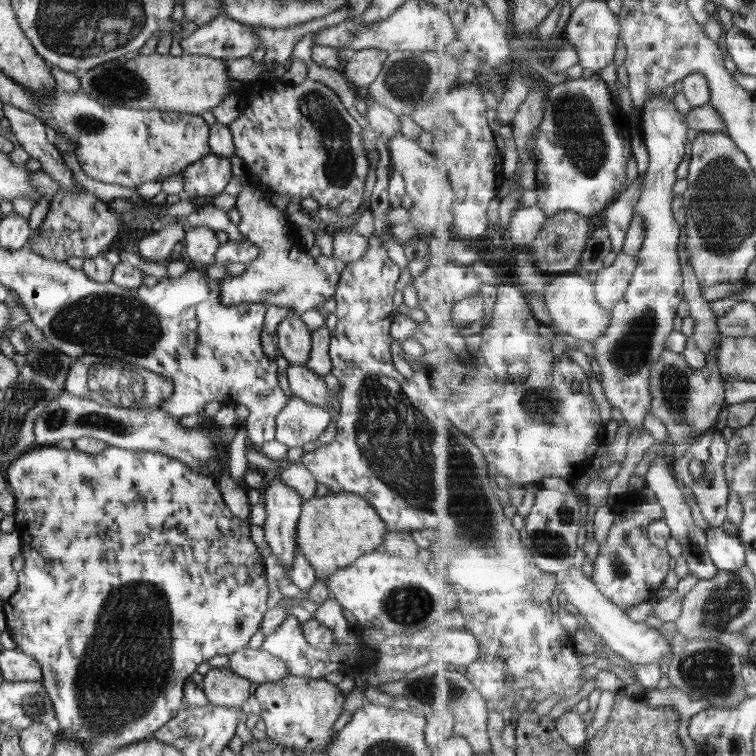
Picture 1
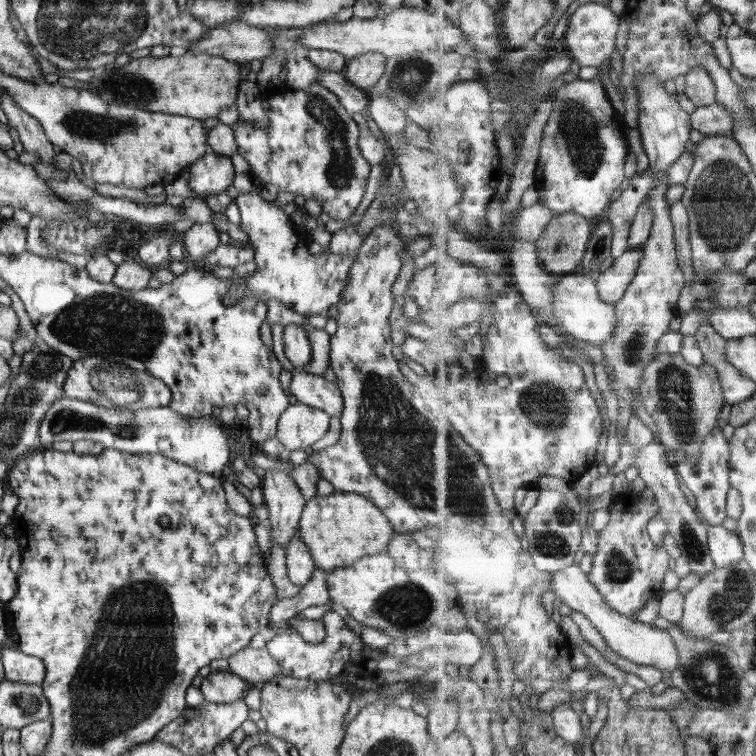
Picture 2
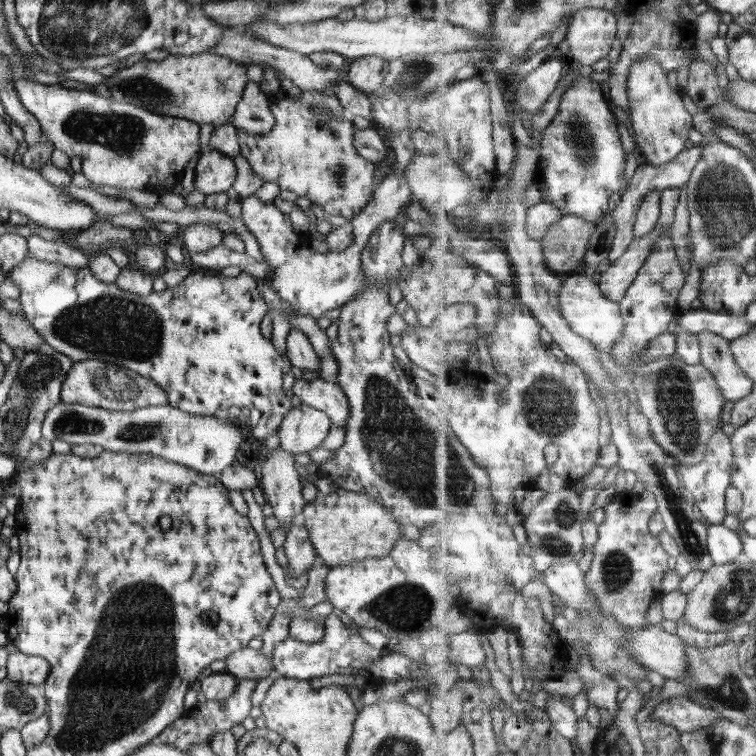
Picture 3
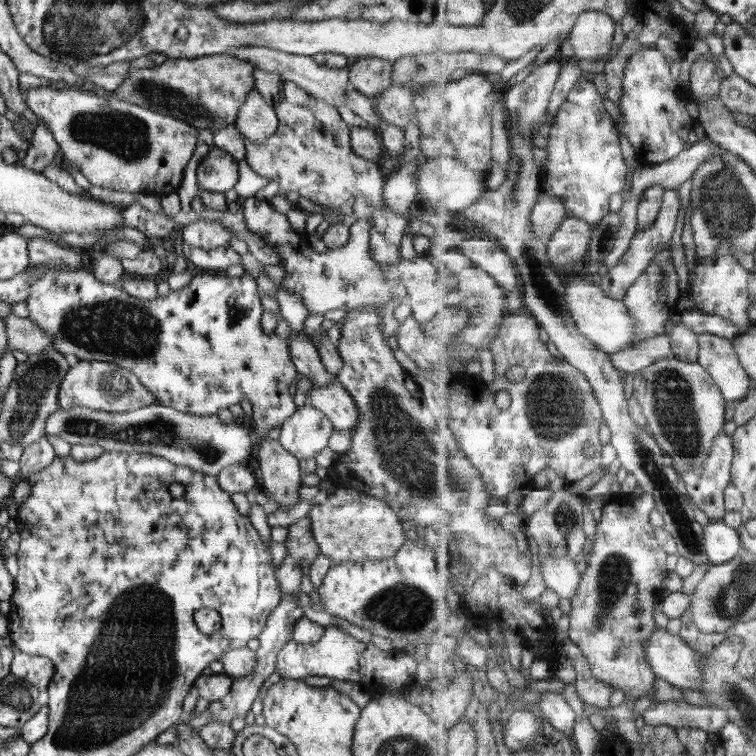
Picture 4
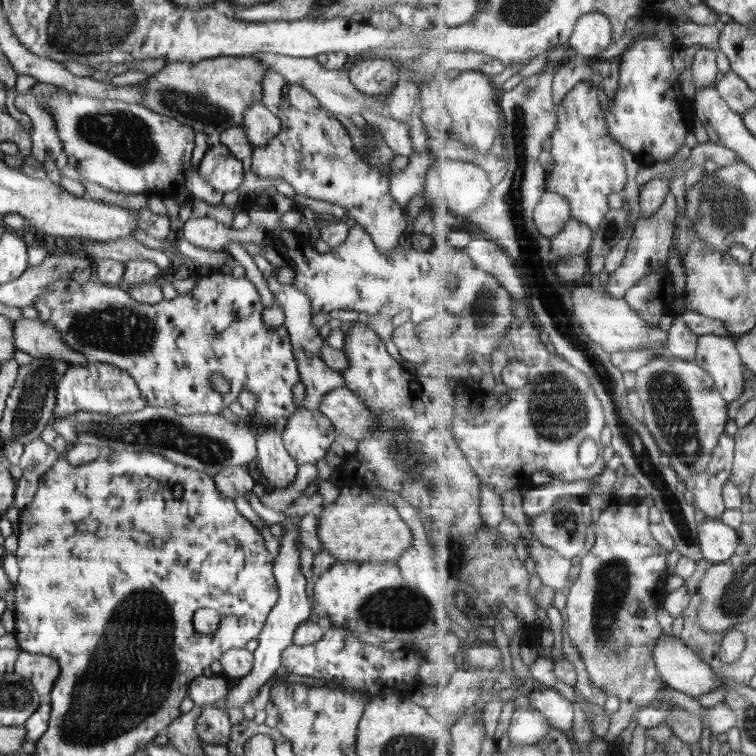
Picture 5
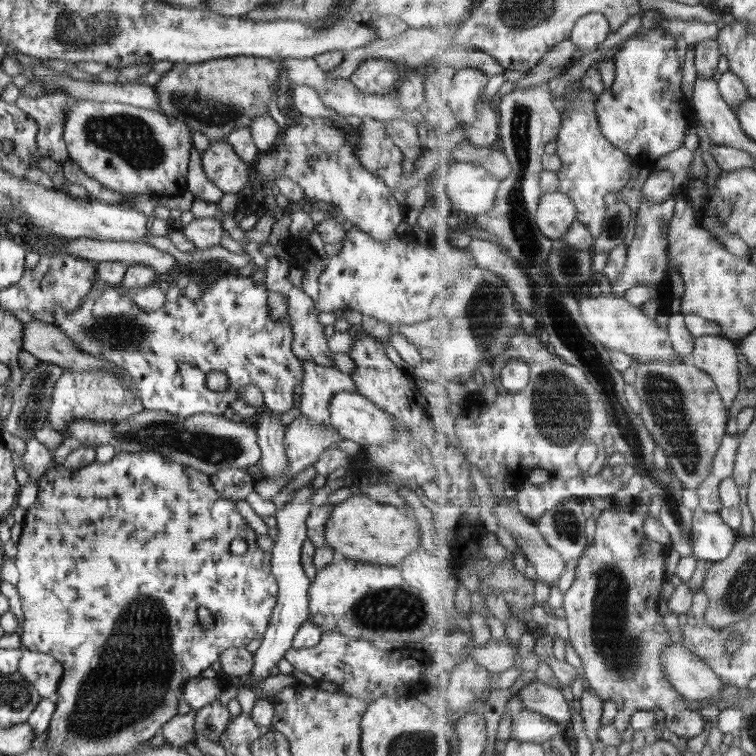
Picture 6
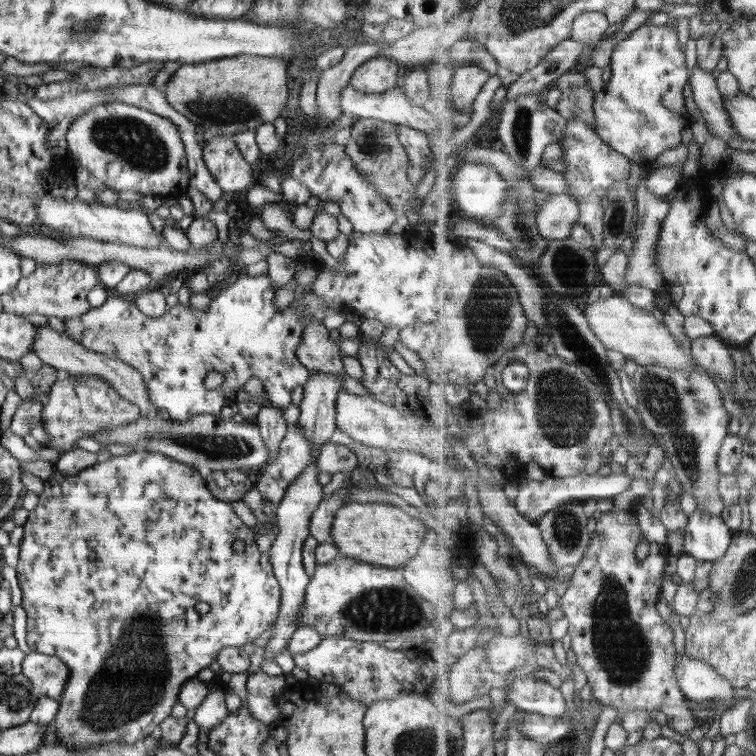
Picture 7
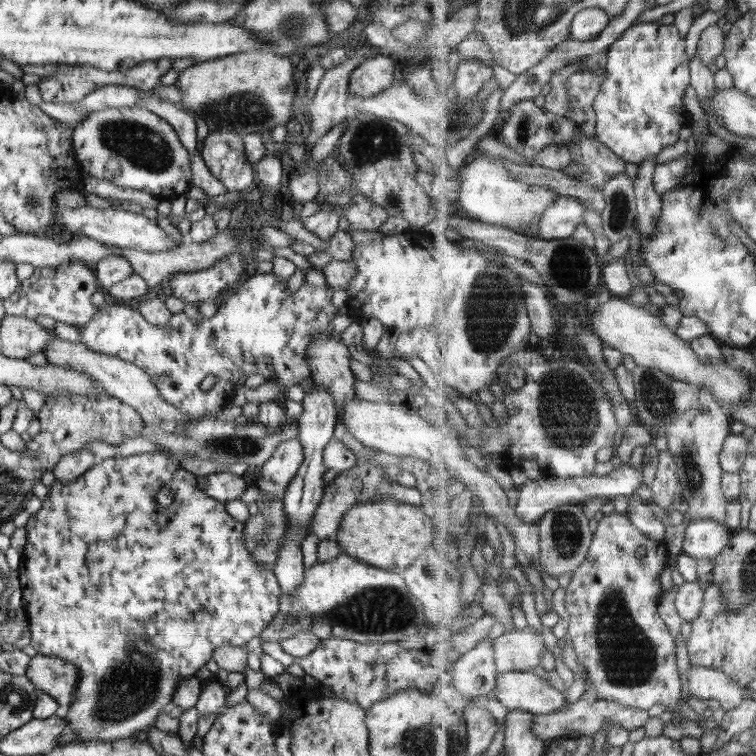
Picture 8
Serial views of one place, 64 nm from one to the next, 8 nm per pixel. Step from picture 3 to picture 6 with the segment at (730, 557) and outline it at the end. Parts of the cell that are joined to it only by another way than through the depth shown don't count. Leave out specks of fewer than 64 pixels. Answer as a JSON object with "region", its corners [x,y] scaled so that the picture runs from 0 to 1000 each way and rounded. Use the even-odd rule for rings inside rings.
{"region":[[[929,669],[919,675],[918,725],[931,741],[954,742],[968,735],[979,701],[970,698],[951,677],[938,677]]]}

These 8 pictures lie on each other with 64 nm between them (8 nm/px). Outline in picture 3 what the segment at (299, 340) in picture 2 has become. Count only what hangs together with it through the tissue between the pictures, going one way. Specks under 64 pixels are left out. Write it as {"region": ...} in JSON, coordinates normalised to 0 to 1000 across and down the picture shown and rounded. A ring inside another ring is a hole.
{"region":[[[386,433],[378,446],[378,471],[396,492],[399,489],[421,489],[426,487],[426,476],[421,475],[409,447],[401,439]]]}

